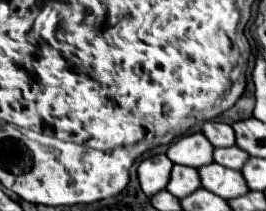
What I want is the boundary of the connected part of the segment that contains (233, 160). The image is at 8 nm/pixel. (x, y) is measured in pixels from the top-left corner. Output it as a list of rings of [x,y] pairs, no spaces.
[[[230,146],[230,148],[216,148],[214,150],[214,162],[232,168],[232,170],[242,170],[242,166],[248,162],[250,154],[246,154],[242,148],[238,150],[238,146]]]

